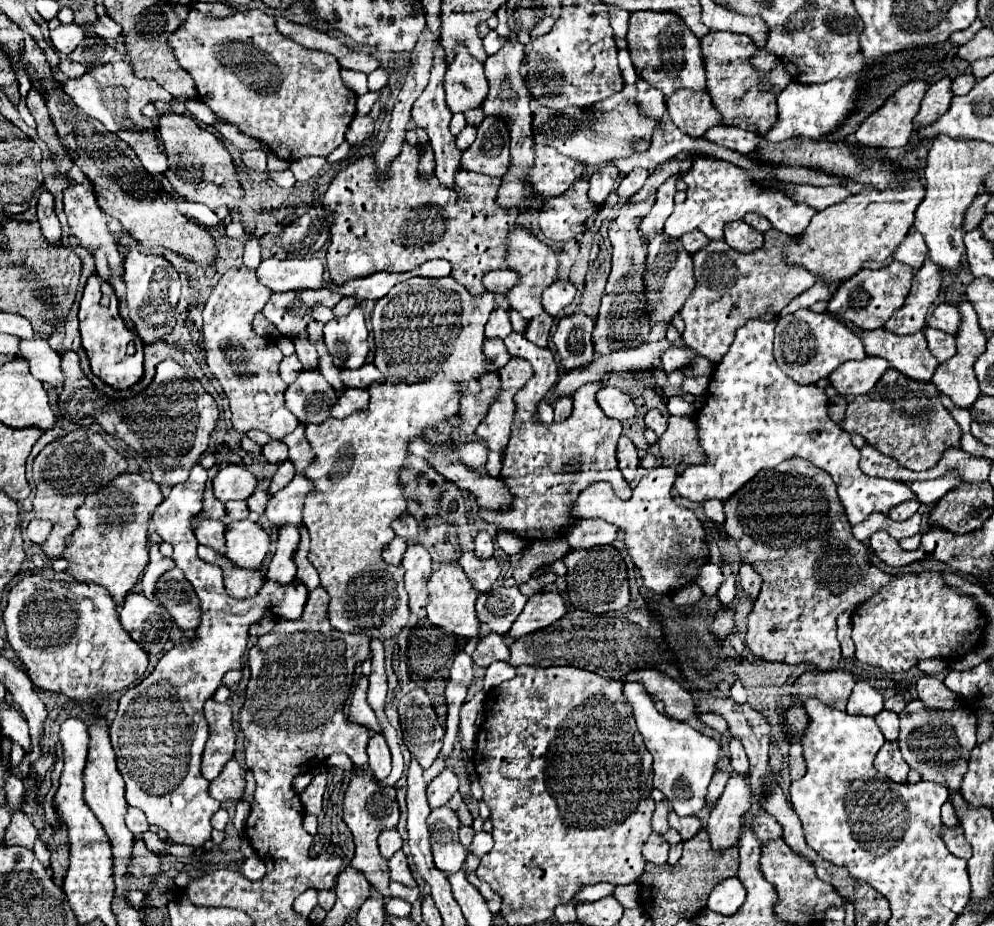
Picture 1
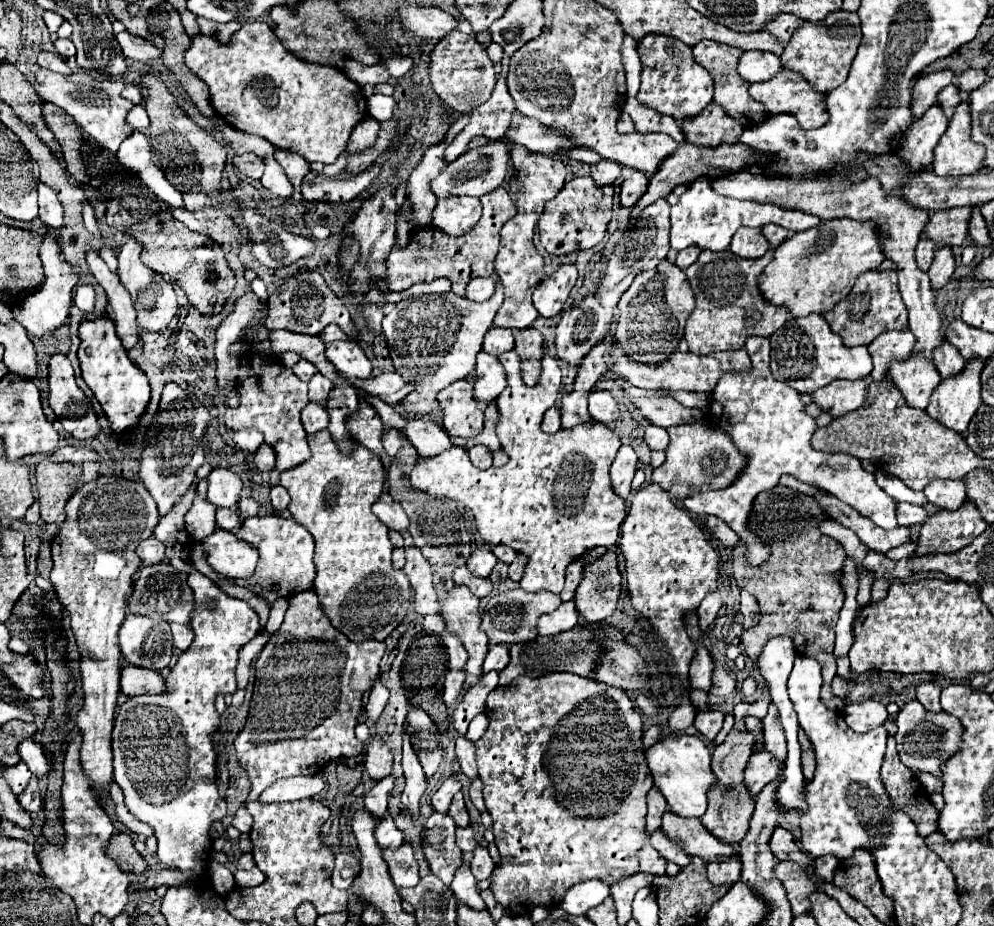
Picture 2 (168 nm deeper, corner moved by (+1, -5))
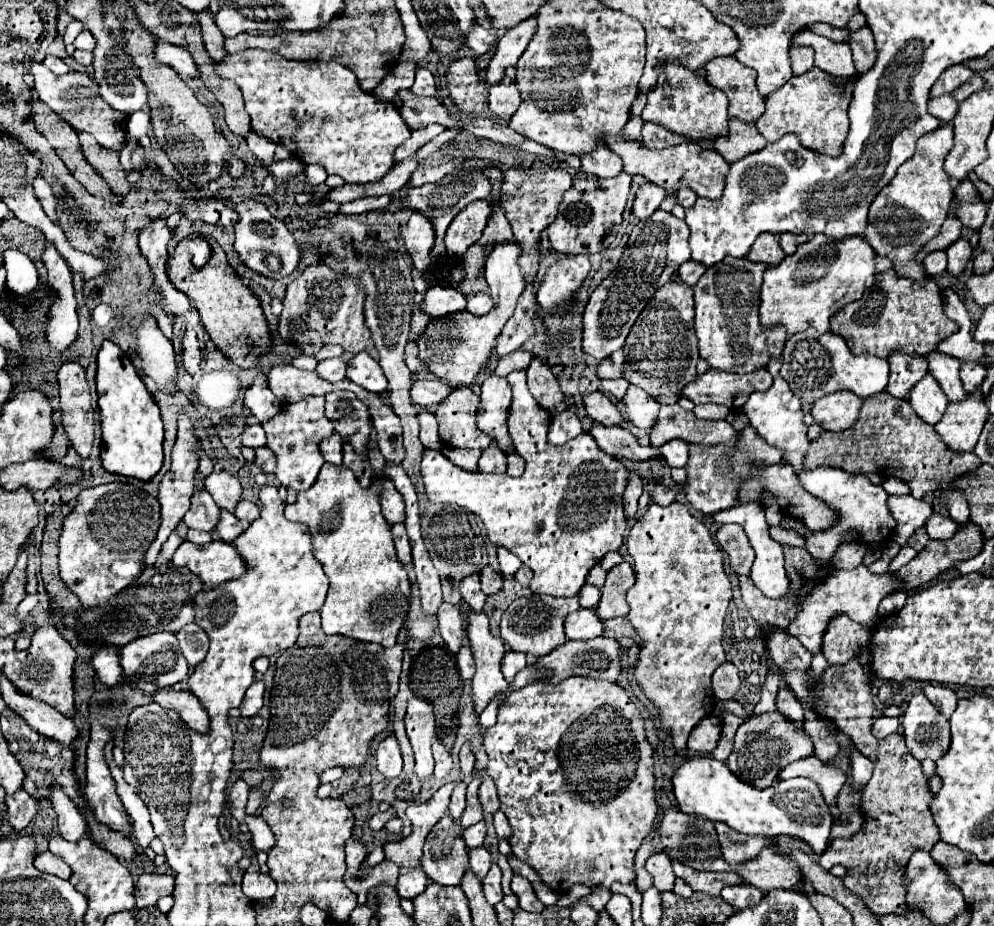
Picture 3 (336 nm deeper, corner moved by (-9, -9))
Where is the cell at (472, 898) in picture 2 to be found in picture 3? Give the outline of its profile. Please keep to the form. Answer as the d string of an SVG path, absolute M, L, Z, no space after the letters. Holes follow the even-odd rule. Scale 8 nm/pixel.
M480 848L480 850L470 850L470 870L476 874L478 880L482 880L488 870L490 870L490 854L486 848Z

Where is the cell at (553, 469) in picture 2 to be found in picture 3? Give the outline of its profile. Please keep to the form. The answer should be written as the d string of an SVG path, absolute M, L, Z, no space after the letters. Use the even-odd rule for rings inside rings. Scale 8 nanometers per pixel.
M514 370L506 376L506 380L510 382L514 394L508 416L508 434L512 438L514 450L526 460L524 474L520 478L512 478L507 473L490 474L480 470L470 472L458 468L442 452L426 450L422 458L422 482L426 488L426 496L430 502L458 504L478 514L486 526L490 542L496 548L502 546L510 550L526 566L532 568L534 578L530 582L530 590L534 594L570 598L578 594L588 572L600 562L600 558L610 550L620 550L620 546L624 544L626 516L622 508L622 492L626 486L628 470L618 458L600 450L600 446L588 432L582 432L564 446L548 444L546 434L550 414L532 398L527 386L526 370Z

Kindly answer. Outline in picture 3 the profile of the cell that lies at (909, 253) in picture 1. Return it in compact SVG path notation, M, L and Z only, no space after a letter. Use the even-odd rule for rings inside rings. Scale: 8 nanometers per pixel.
M932 252L924 258L924 268L930 278L942 274L946 270L946 254L944 252Z

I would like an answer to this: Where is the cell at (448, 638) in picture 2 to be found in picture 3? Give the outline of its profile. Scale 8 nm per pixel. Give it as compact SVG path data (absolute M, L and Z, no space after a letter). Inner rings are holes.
M444 602L438 610L438 628L440 634L448 646L450 652L458 654L460 646L464 644L464 628L462 628L462 614L458 610L458 606L452 606L448 602Z

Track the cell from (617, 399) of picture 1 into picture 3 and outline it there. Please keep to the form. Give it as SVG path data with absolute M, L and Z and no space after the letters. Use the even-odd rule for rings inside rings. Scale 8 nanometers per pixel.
M592 392L588 396L584 396L584 406L588 416L594 422L600 422L604 426L618 426L622 422L622 412L618 410L618 406L602 392Z

